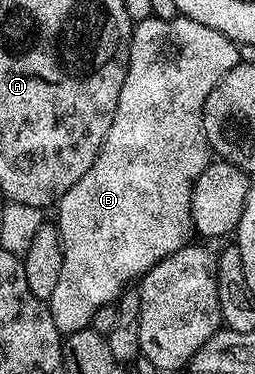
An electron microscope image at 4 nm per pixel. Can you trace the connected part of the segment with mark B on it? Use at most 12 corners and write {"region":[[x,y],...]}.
{"region":[[133,27],[115,120],[56,203],[47,299],[86,329],[194,233],[238,43]]}

